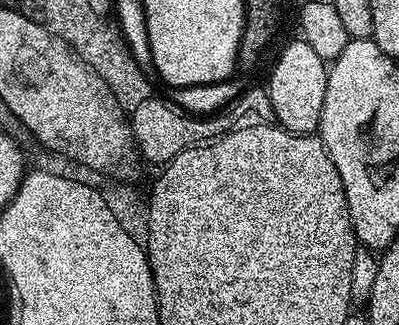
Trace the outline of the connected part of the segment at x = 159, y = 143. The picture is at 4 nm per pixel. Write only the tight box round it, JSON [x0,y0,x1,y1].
[130,85,276,164]

